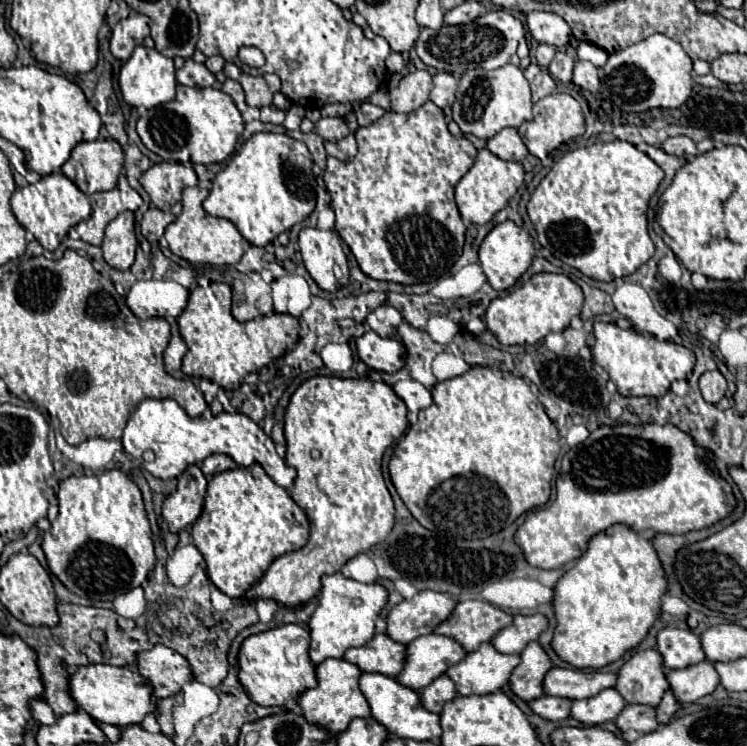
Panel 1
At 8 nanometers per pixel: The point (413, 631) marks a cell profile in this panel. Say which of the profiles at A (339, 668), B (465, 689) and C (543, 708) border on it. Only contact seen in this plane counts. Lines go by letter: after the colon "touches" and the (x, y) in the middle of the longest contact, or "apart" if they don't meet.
A: apart
B: apart
C: apart

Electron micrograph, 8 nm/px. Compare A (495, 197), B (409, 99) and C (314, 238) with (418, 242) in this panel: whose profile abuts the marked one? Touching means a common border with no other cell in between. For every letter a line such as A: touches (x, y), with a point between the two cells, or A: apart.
A: touches (455, 186)
B: touches (409, 111)
C: touches (340, 237)

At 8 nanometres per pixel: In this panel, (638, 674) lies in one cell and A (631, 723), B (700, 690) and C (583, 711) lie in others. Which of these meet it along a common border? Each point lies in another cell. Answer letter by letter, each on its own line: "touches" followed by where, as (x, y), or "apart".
A: touches (642, 704)
B: touches (667, 680)
C: touches (620, 695)

